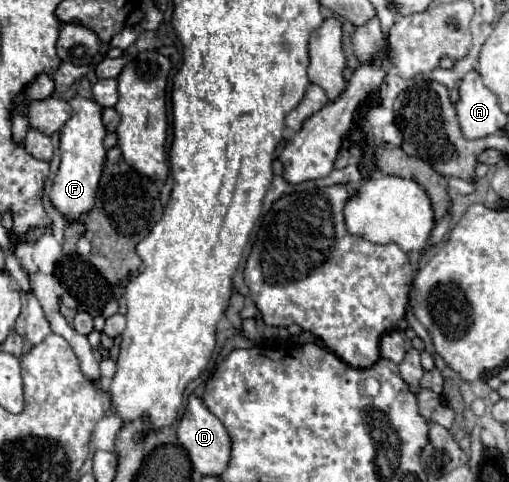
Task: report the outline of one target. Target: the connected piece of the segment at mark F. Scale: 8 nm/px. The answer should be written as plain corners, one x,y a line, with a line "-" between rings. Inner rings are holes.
74,97
70,101
72,117
60,129
60,169
52,181
50,201
64,215
68,223
80,221
96,203
98,181
102,175
102,167
106,163
104,137
106,129
102,125
102,107
92,99

